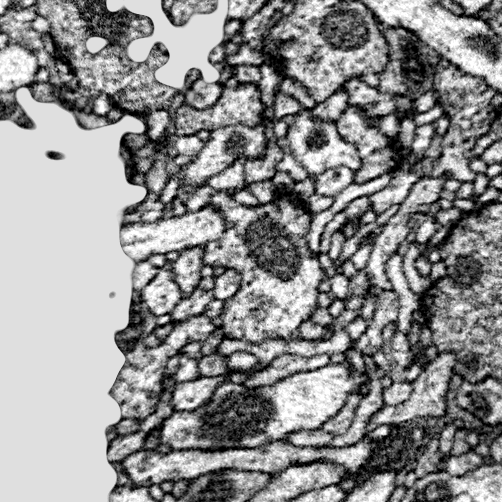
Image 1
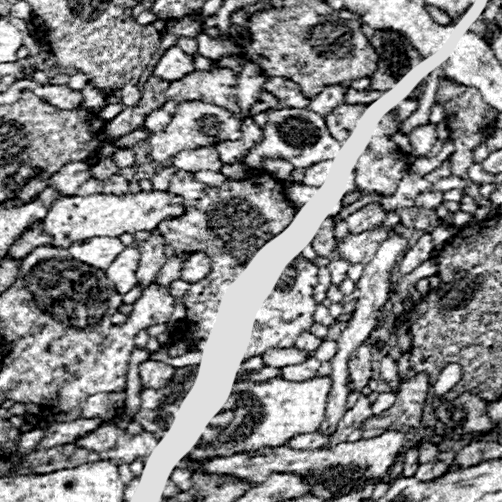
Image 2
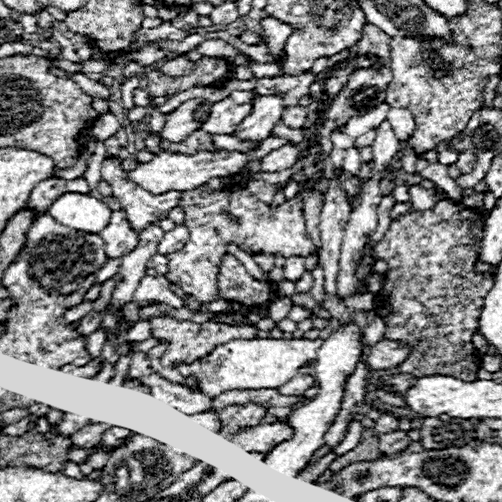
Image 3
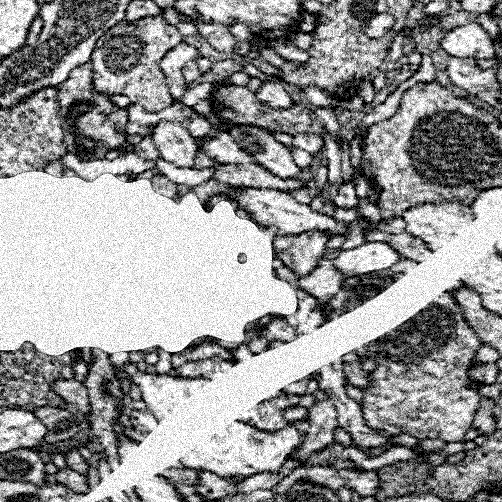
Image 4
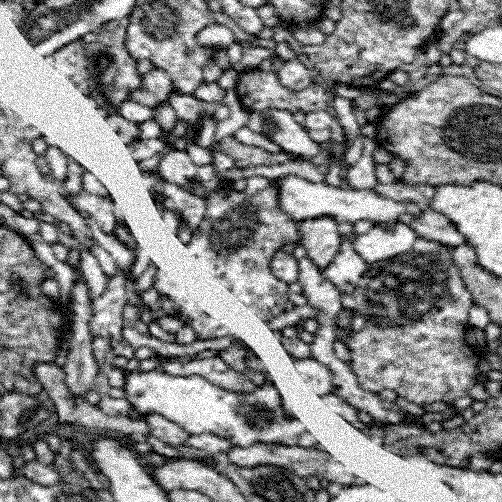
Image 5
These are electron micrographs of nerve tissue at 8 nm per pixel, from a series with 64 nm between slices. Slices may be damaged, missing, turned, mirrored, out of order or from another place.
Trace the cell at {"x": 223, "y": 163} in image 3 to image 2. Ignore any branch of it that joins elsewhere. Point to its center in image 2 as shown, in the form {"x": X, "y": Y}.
{"x": 72, "y": 218}

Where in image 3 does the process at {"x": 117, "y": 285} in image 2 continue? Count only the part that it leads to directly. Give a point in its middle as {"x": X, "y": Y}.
{"x": 119, "y": 238}

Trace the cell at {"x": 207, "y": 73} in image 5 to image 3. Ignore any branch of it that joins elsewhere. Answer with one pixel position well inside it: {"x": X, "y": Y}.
{"x": 276, "y": 32}

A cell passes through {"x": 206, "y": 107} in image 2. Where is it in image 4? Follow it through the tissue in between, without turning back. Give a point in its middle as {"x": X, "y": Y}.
{"x": 260, "y": 144}

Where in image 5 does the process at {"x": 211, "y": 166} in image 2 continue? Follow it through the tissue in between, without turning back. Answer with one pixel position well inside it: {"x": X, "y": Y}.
{"x": 245, "y": 136}

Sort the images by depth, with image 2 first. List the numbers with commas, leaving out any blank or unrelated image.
2, 1, 5, 4, 3

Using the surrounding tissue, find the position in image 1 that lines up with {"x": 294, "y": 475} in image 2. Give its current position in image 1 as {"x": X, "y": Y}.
{"x": 314, "y": 470}

